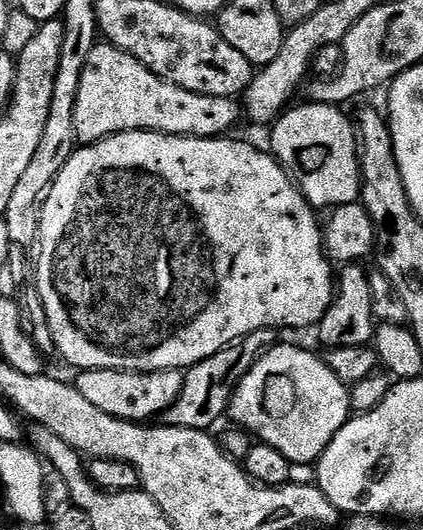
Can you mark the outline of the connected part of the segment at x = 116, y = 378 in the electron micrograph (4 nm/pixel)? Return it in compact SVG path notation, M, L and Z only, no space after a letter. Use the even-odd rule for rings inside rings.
M93 369L79 371L73 386L97 409L109 413L109 417L124 419L130 423L147 423L162 416L170 409L181 393L183 371L118 371L117 369Z

